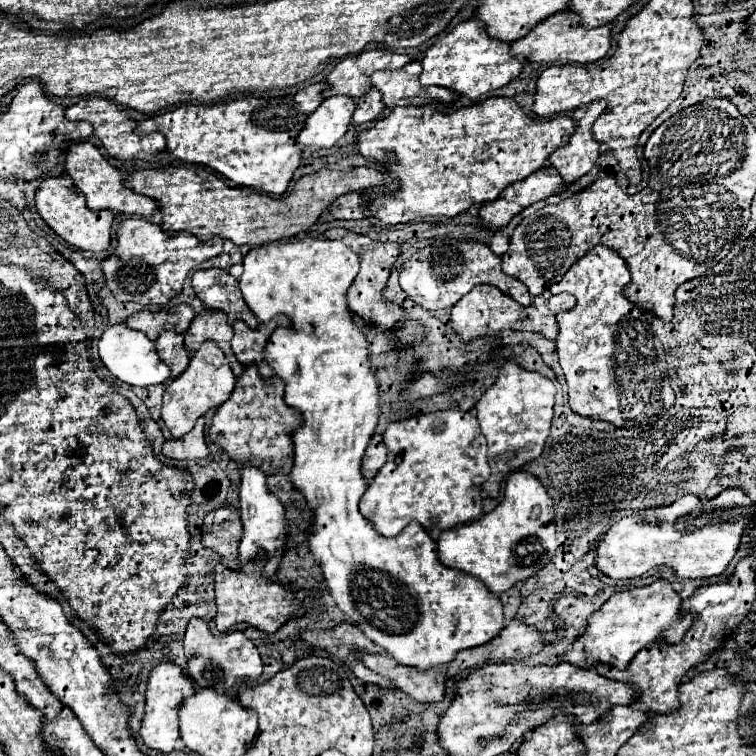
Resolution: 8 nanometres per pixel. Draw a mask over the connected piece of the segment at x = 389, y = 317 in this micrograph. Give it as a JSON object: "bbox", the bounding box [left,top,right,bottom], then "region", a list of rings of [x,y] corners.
{"bbox":[347,239,403,329],"region":[[[369,239],[369,245],[357,245],[355,253],[359,255],[359,261],[361,261],[361,269],[353,281],[353,285],[349,287],[349,293],[347,293],[347,303],[349,303],[349,309],[353,313],[357,313],[361,319],[365,319],[367,323],[375,323],[379,325],[381,329],[391,329],[395,327],[399,321],[403,321],[403,309],[385,301],[381,291],[383,287],[387,285],[387,279],[389,279],[389,269],[393,267],[393,263],[397,261],[401,249],[399,249],[399,243],[379,243],[379,241],[373,241]]]}

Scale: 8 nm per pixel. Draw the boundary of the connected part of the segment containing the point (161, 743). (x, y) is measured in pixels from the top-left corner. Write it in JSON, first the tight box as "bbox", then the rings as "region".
{"bbox":[139,663,195,753],"region":[[[163,663],[163,665],[157,665],[155,669],[151,669],[149,681],[147,681],[147,691],[145,691],[145,713],[143,713],[141,729],[139,729],[139,735],[147,747],[157,749],[161,753],[173,751],[173,745],[179,739],[177,709],[183,703],[183,699],[191,697],[193,693],[195,693],[193,681],[189,677],[183,677],[179,667],[175,667],[171,663]]]}

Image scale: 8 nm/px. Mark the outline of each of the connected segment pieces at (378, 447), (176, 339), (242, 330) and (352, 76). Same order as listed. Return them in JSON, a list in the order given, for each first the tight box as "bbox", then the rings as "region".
[{"bbox":[361,433,387,481],"region":[[[375,433],[367,451],[365,451],[365,455],[363,455],[361,471],[363,471],[365,479],[371,481],[379,473],[379,469],[385,465],[385,461],[387,461],[387,449],[385,449],[383,437],[379,433]]]},{"bbox":[155,331,191,377],"region":[[[163,331],[155,341],[155,345],[161,361],[165,361],[173,369],[173,377],[179,377],[187,369],[191,359],[183,345],[183,335],[175,331]]]},{"bbox":[231,321,277,377],"region":[[[271,321],[267,325],[259,325],[257,329],[247,327],[245,323],[233,323],[235,335],[231,339],[231,349],[237,357],[239,363],[249,365],[249,363],[257,363],[261,377],[271,377],[273,369],[269,365],[265,365],[265,345],[269,335],[273,333],[273,329],[277,329],[277,321]]]},{"bbox":[325,49,413,99],"region":[[[371,49],[353,57],[345,57],[335,65],[335,69],[327,75],[325,83],[329,85],[329,95],[349,95],[359,99],[371,89],[371,73],[373,71],[395,71],[407,65],[413,57],[399,55],[391,51]]]}]

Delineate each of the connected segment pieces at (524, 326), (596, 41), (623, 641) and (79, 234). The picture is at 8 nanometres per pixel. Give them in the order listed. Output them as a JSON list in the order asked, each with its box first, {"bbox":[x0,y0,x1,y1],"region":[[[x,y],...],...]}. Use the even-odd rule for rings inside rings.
[{"bbox":[451,285,575,341],"region":[[[477,285],[467,295],[463,295],[457,301],[457,305],[451,307],[451,327],[463,341],[471,341],[471,339],[483,337],[493,331],[503,331],[503,329],[537,331],[537,333],[543,333],[547,339],[555,339],[557,337],[555,313],[567,311],[575,305],[575,297],[567,292],[556,296],[545,291],[543,295],[535,297],[535,301],[529,307],[523,307],[517,301],[513,301],[511,297],[505,297],[505,293],[501,293],[495,285]]]},{"bbox":[511,11,611,63],"region":[[[561,11],[537,23],[525,37],[513,41],[511,53],[523,55],[529,63],[593,63],[607,55],[611,47],[609,35],[611,35],[611,25],[583,29],[579,27],[579,17],[575,13]]]},{"bbox":[563,579,693,669],"region":[[[657,579],[651,585],[617,591],[601,605],[591,617],[587,631],[567,649],[563,661],[579,667],[593,667],[597,661],[613,665],[615,669],[625,669],[629,661],[651,643],[679,643],[687,629],[693,625],[693,613],[683,611],[683,599],[671,587],[669,581]]]},{"bbox":[35,175,113,253],"region":[[[67,175],[45,179],[37,193],[35,193],[35,207],[39,215],[45,219],[45,223],[67,243],[85,249],[101,253],[111,245],[111,225],[113,225],[113,213],[111,211],[91,211],[85,205],[85,197],[79,193],[77,187],[73,187],[73,179]]]}]

